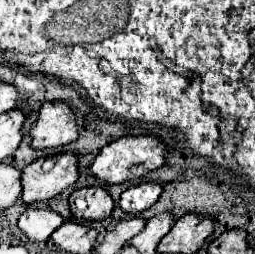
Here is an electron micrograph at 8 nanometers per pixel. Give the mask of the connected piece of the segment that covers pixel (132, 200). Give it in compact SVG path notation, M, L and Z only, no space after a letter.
M152 180L140 182L132 188L128 188L126 192L122 192L120 206L128 214L140 214L146 208L150 208L152 204L156 204L160 194L162 194L162 184L160 182L152 182Z

